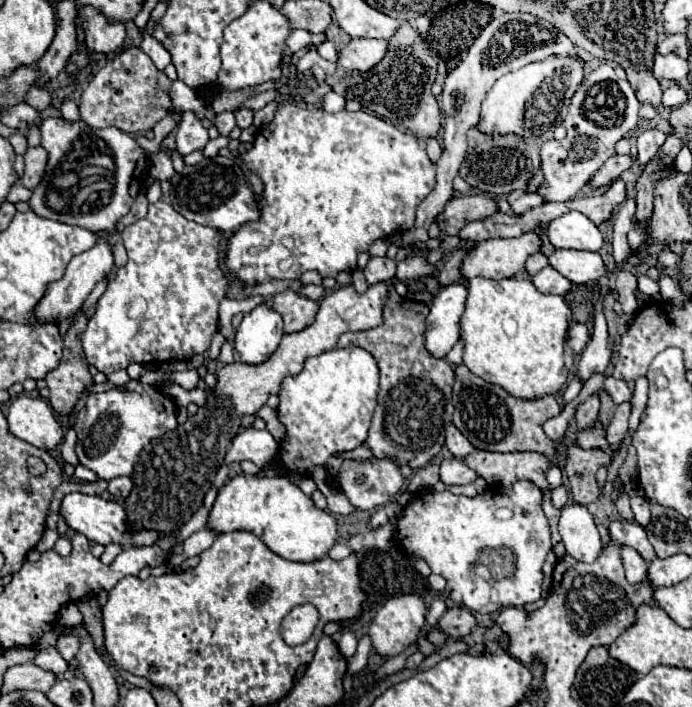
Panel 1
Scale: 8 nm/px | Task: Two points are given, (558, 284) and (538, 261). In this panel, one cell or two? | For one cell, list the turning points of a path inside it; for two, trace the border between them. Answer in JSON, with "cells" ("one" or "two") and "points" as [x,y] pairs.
{"cells":"two","points":[[529,276],[541,272],[541,270],[543,270],[543,268],[546,268],[548,265]]}

